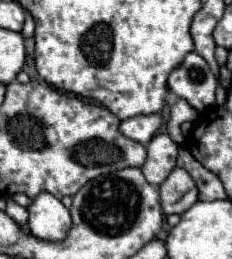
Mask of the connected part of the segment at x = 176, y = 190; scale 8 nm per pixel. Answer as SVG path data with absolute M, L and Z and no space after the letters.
M174 168L172 174L160 186L164 214L182 214L198 200L198 188L190 174L182 168Z

